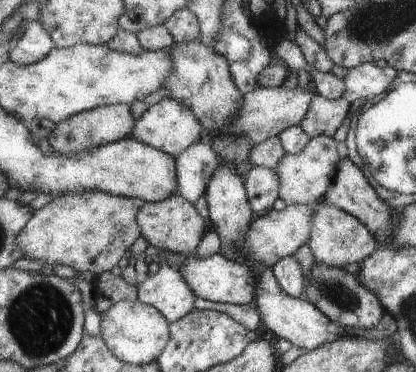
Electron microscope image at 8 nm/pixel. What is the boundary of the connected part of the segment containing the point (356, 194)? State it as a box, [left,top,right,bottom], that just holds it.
[321,158,400,246]

